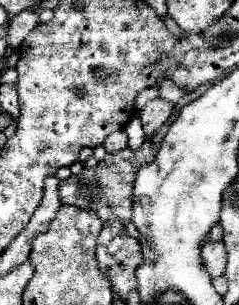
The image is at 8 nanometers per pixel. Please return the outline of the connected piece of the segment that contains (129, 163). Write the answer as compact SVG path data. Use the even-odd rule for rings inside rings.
M146 137L146 141L138 151L130 151L130 149L118 151L116 165L100 161L100 167L84 169L80 174L71 175L68 179L60 181L58 195L64 205L74 205L80 209L94 211L104 223L118 221L120 225L128 225L132 221L132 189L134 189L136 173L140 167L152 161L154 161L152 137Z

